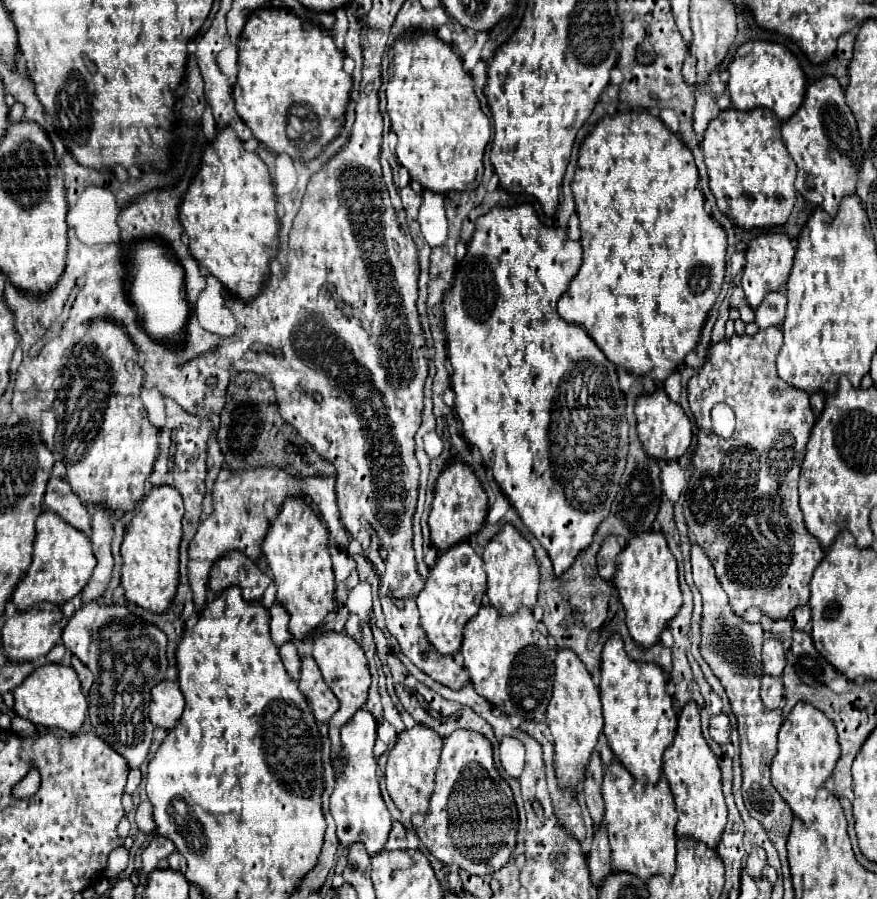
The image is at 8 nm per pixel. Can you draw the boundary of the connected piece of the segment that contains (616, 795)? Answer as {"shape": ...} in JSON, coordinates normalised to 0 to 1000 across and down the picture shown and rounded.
{"shape":[[[699,846],[690,853],[688,889],[690,915],[699,947],[699,967],[724,971],[733,980],[738,980],[747,971],[754,971],[761,978],[765,978],[770,971],[772,902],[767,893],[767,882],[758,864],[754,864],[749,873],[738,873],[731,880],[726,880],[722,862],[706,846]]]}

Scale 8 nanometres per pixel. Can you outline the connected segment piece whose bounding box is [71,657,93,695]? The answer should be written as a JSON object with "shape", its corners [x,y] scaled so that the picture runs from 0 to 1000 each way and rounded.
{"shape":[[[81,731],[81,742],[88,746],[90,758],[92,758],[92,762],[95,762],[95,771],[99,773],[101,766],[104,766],[104,760],[106,760],[106,751],[104,751],[104,746],[101,746],[88,731]]]}

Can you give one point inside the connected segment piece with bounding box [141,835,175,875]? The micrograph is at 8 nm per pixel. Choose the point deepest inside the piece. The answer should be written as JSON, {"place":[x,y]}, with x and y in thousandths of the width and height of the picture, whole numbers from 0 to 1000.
{"place":[182,942]}

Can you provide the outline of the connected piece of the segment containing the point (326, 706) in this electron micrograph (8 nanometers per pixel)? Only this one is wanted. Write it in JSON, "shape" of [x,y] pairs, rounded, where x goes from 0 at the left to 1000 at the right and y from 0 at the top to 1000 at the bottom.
{"shape":[[[345,731],[343,733],[343,755],[341,755],[341,766],[352,780],[357,795],[361,804],[373,804],[375,798],[387,789],[387,780],[380,773],[380,769],[371,762],[366,746],[359,737],[357,731]]]}

